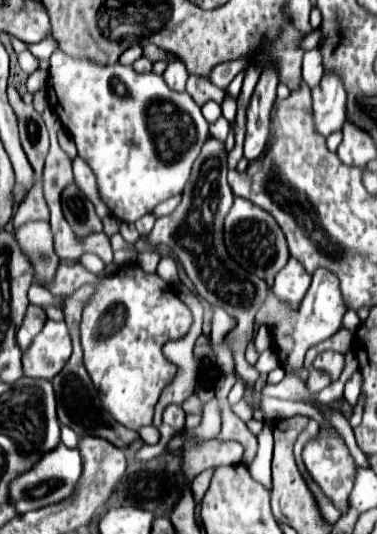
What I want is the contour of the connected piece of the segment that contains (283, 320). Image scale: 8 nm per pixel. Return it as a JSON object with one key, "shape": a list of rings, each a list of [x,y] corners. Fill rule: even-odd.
{"shape":[[[317,268],[317,272],[313,272],[313,282],[303,298],[303,304],[297,312],[289,312],[285,308],[285,304],[279,304],[277,298],[273,296],[273,292],[269,292],[265,304],[261,306],[261,312],[257,314],[257,324],[269,326],[271,336],[273,336],[273,350],[279,356],[283,370],[291,372],[291,370],[303,366],[305,352],[311,346],[327,340],[331,334],[335,334],[341,328],[341,320],[343,320],[345,312],[347,312],[347,308],[345,308],[345,300],[341,296],[337,276],[333,276],[333,272],[329,272],[327,268]]]}

